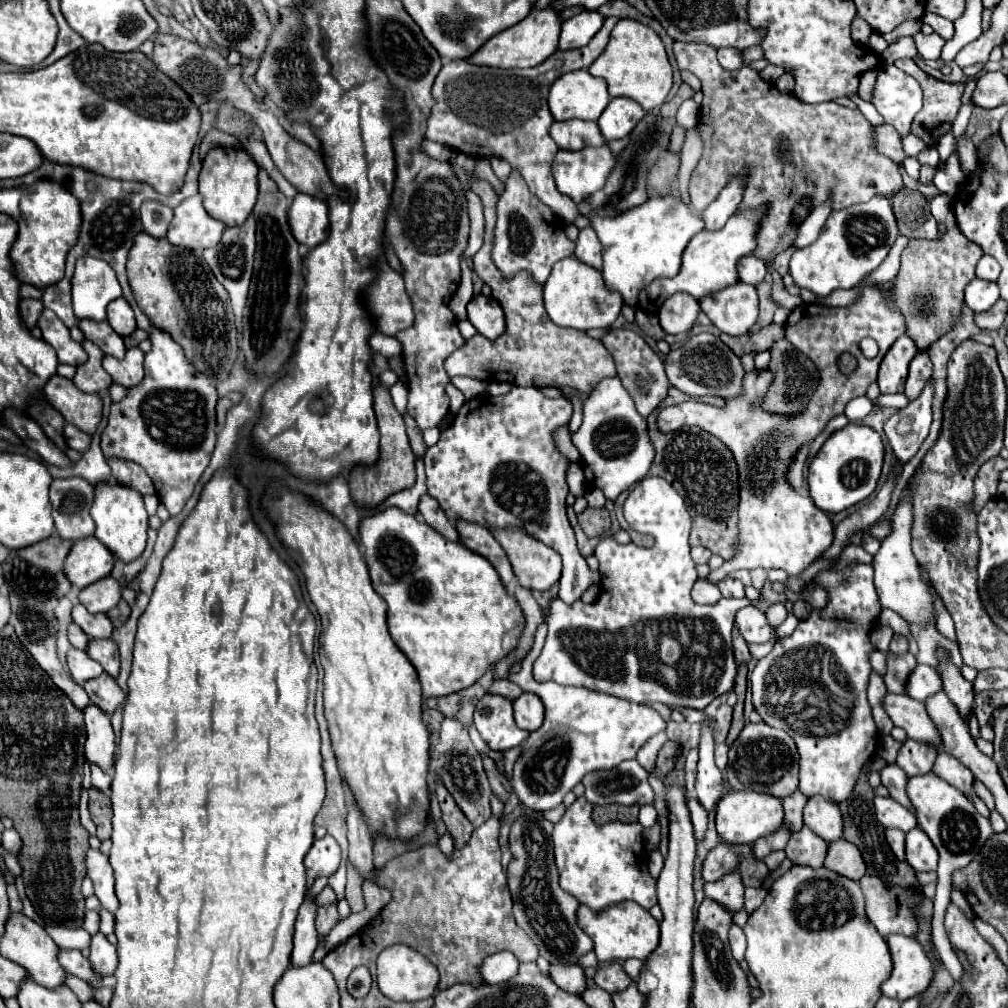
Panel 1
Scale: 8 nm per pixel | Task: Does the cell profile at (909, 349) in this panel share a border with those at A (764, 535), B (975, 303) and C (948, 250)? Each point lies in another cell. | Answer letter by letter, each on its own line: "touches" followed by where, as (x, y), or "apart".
A: touches (884, 355)
B: apart
C: touches (913, 339)

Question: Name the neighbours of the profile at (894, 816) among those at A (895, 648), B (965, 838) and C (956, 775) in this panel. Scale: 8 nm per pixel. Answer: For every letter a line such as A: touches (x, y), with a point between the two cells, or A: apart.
A: apart
B: touches (916, 818)
C: apart

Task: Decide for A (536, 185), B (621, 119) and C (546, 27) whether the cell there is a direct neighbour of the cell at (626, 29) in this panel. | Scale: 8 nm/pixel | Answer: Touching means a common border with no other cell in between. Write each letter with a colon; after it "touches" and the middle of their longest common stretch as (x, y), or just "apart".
A: touches (605, 46)
B: touches (632, 100)
C: apart

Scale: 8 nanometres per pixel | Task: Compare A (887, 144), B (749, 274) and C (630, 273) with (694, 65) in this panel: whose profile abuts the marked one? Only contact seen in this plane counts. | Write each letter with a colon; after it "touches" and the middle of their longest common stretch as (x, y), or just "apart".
A: touches (879, 152)
B: touches (759, 257)
C: touches (693, 210)

